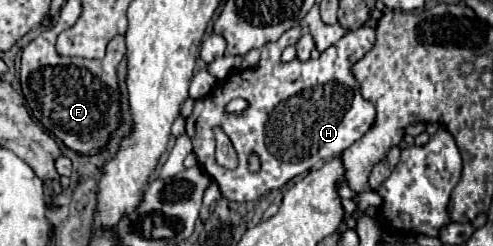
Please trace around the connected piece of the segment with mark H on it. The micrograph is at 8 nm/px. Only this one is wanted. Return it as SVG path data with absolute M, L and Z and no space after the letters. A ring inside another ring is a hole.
M301 26L291 28L293 32L285 32L277 42L265 44L261 48L261 62L255 68L243 68L227 76L225 80L219 82L215 92L207 98L195 100L191 116L185 120L185 130L187 136L191 138L193 144L193 154L197 156L199 166L219 184L221 196L227 200L235 202L245 202L245 200L257 200L269 190L285 186L291 178L311 170L325 158L333 158L341 154L345 148L349 148L355 140L365 136L375 122L375 104L365 100L359 92L359 82L355 76L351 76L351 68L357 60L361 60L373 46L375 46L375 28L357 28L349 34L345 34L339 42L331 44L323 54L321 60L309 60L309 62L281 62L281 52L287 46L293 46L299 42L299 36L303 34ZM243 98L249 102L249 108L243 114L229 114L225 108L231 100ZM219 126L233 142L237 156L239 156L239 166L237 170L227 170L215 162L215 136L213 128ZM257 154L261 168L257 172L249 170L249 156Z

